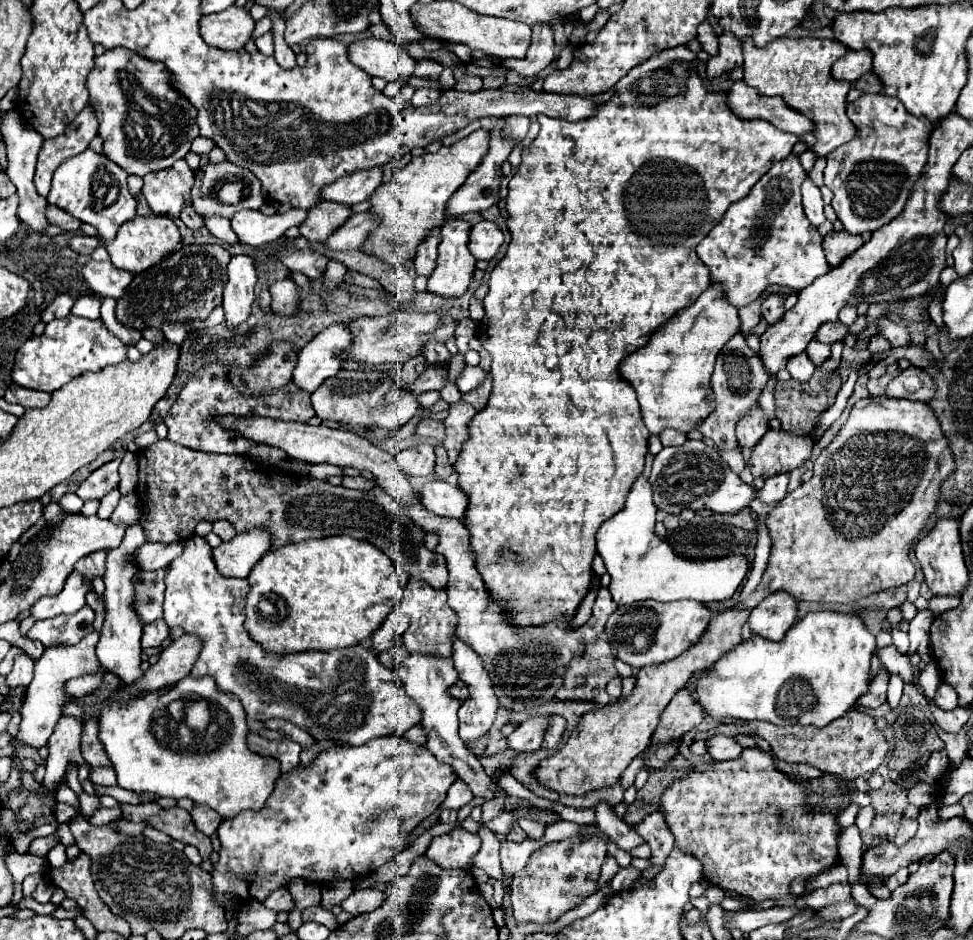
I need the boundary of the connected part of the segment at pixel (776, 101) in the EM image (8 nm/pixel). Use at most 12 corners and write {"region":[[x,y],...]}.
{"region":[[734,82],[728,108],[742,120],[766,120],[784,132],[812,132],[810,120],[780,98],[758,98]]}

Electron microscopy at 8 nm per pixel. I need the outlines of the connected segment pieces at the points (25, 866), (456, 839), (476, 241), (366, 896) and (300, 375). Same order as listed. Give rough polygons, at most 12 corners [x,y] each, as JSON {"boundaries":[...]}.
{"boundaries":[[[6,854],[8,872],[14,878],[12,902],[22,899],[22,880],[42,874],[48,860],[32,854]],[[464,828],[436,836],[426,856],[442,868],[468,868],[480,850]],[[494,222],[472,226],[468,248],[478,260],[492,260],[504,242]],[[374,888],[354,890],[342,902],[352,916],[376,910],[384,892]],[[346,322],[314,336],[298,356],[294,384],[314,392],[342,364]]]}

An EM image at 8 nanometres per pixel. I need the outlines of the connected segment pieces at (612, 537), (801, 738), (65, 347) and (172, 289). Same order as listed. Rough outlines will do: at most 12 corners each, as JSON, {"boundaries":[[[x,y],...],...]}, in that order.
{"boundaries":[[[640,474],[596,532],[612,600],[728,600],[744,554],[686,560]],[[852,708],[824,728],[750,722],[786,762],[868,776],[888,742]],[[102,320],[48,322],[16,352],[12,380],[54,392],[126,360]],[[180,248],[134,276],[116,320],[162,328],[222,304],[230,252]]]}

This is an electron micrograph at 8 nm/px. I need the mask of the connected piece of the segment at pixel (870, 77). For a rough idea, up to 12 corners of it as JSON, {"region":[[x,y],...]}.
{"region":[[874,72],[864,74],[854,82],[862,92],[878,94],[882,84]]}

